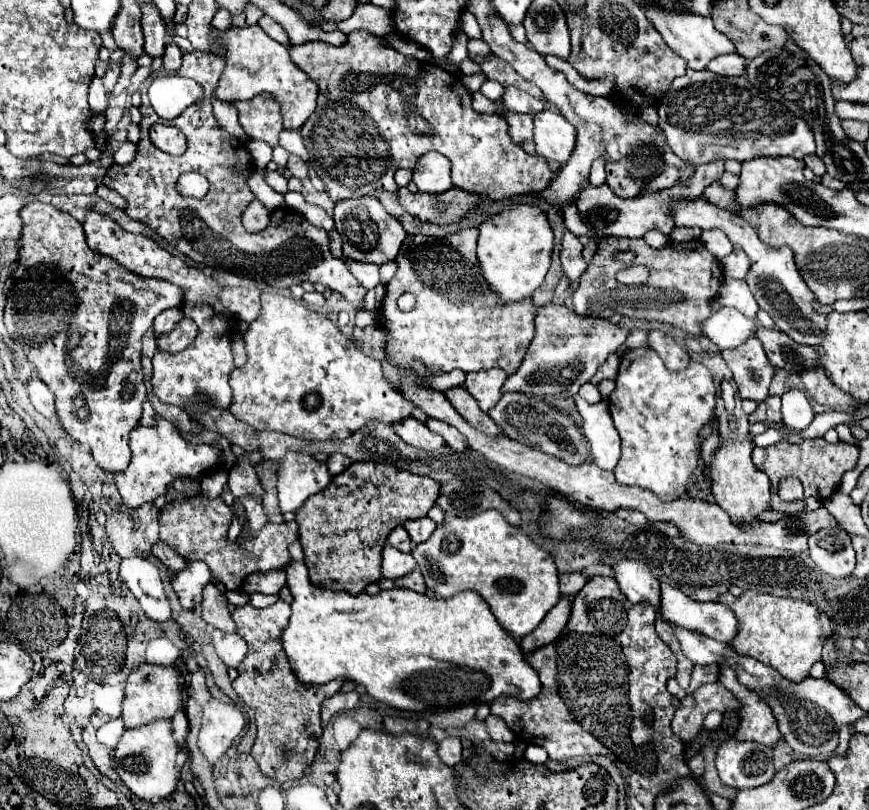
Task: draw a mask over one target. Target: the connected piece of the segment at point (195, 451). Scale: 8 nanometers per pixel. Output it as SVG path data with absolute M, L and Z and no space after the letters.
M163 416L155 418L155 426L133 428L133 432L131 432L131 452L133 452L131 464L115 476L115 482L119 486L125 508L139 508L145 502L153 502L157 496L165 496L167 486L177 476L201 478L207 472L217 470L221 466L221 460L211 446L207 446L207 444L201 444L201 446L187 444L181 438L181 434L175 430L175 426L169 420L165 420Z

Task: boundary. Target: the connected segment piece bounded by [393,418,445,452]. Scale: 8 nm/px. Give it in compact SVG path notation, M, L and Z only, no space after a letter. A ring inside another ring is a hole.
M405 418L397 424L393 424L397 436L405 442L409 442L411 446L415 448L421 448L421 450L427 450L427 452L433 452L433 450L439 450L445 440L437 434L433 434L423 422L415 420L415 418Z

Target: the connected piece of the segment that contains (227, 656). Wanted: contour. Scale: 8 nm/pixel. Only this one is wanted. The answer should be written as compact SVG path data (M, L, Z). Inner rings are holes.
M213 630L213 646L215 646L219 658L229 668L237 668L247 654L245 640L239 634L225 634L221 630Z

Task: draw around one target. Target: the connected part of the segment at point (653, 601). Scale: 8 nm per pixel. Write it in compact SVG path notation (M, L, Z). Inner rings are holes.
M617 560L611 566L615 570L615 580L621 586L621 592L633 602L649 602L659 612L659 592L661 582L653 578L649 568L643 562L635 560Z

